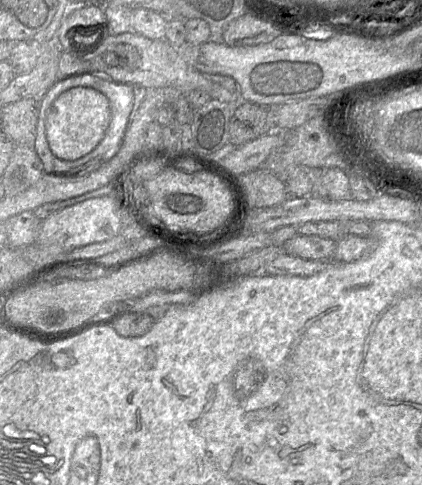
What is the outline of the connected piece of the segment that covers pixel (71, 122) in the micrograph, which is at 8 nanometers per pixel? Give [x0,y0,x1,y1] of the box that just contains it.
[45,87,110,161]

